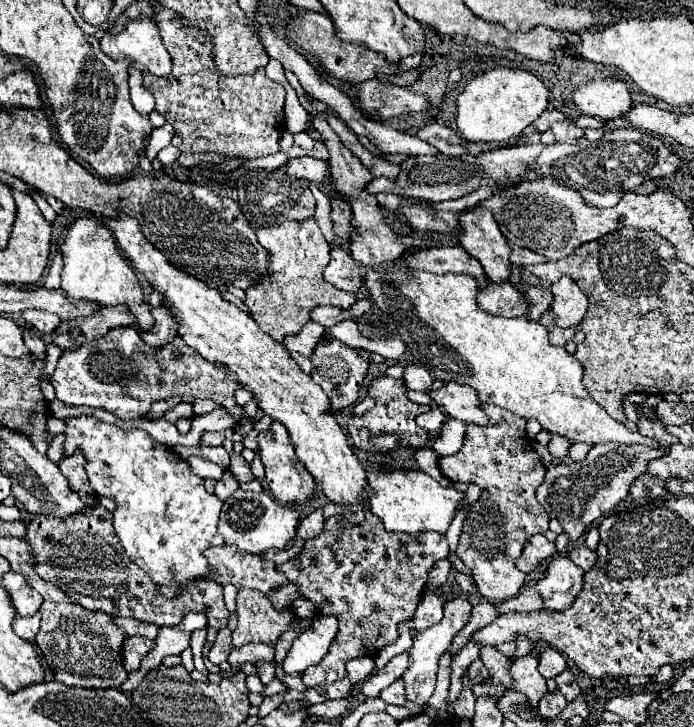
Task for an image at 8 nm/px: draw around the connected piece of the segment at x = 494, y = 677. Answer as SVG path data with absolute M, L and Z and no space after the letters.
M485 646L481 648L481 660L489 670L489 678L483 684L501 684L503 688L511 688L513 684L513 678L509 676L511 660L507 656L503 656L495 646Z

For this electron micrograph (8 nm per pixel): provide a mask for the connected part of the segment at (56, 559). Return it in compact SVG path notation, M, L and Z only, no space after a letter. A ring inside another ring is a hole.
M73 452L73 456L63 456L59 460L59 470L69 480L69 488L85 500L87 508L81 516L69 516L69 520L57 520L55 516L31 516L27 524L27 542L33 548L33 556L37 558L37 574L65 590L77 604L89 610L109 612L113 616L133 616L141 622L153 622L157 626L173 626L179 624L187 612L201 612L207 616L209 626L225 628L229 610L223 602L223 588L213 580L189 580L187 586L173 598L165 600L159 596L157 584L149 580L133 560L129 560L121 548L119 538L113 532L113 512L105 510L99 504L97 492L89 488L89 478L85 476L85 460L81 452Z

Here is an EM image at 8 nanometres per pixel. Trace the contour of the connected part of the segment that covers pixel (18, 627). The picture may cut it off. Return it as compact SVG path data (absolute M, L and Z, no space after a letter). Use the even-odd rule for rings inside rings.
M33 614L33 616L15 616L13 620L13 630L19 638L23 640L33 640L39 632L39 624L41 624L41 614Z

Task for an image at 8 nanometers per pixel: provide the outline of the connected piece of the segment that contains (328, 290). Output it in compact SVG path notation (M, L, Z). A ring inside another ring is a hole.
M315 218L307 220L285 220L281 224L257 230L257 238L263 248L271 252L269 276L247 290L245 304L251 316L261 326L263 332L273 336L273 340L283 342L287 334L299 334L309 322L309 312L319 304L331 304L341 308L351 308L357 298L351 292L341 292L333 284L323 280L323 270L329 262L329 244L323 238Z

